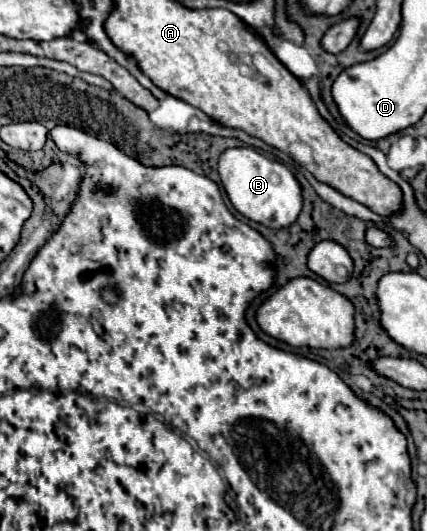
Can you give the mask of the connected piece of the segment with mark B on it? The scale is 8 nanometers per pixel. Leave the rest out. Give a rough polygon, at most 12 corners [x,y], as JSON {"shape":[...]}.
{"shape":[[251,147],[227,149],[219,177],[233,207],[271,229],[301,211],[293,173]]}

